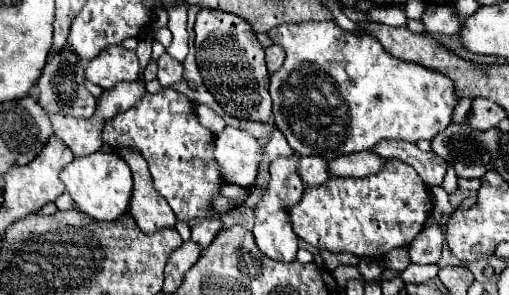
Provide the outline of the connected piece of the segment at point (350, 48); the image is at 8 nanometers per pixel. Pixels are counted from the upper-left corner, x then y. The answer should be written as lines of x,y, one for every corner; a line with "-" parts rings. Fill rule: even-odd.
305,21
283,23
269,31
275,45
287,51
283,67
271,75
269,93
273,97
273,123
285,135
291,149
299,155
341,157
355,151
371,149
379,139
403,139
419,141
433,139
441,133
459,105
453,81
417,63
407,63
391,57
379,41
369,35
353,35
341,29
335,21

